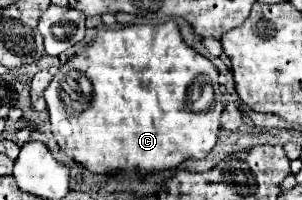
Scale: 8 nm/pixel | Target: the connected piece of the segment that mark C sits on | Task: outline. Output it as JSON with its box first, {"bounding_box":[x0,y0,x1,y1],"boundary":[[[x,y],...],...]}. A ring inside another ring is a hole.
{"bounding_box":[45,20,223,174],"boundary":[[[173,20],[165,24],[99,28],[93,44],[81,54],[71,56],[45,90],[53,136],[69,160],[83,164],[95,174],[115,174],[119,170],[159,172],[177,168],[183,160],[203,158],[217,142],[219,114],[223,110],[217,76],[217,68],[183,40],[179,26]],[[205,88],[211,88],[213,96],[201,98]]]}

